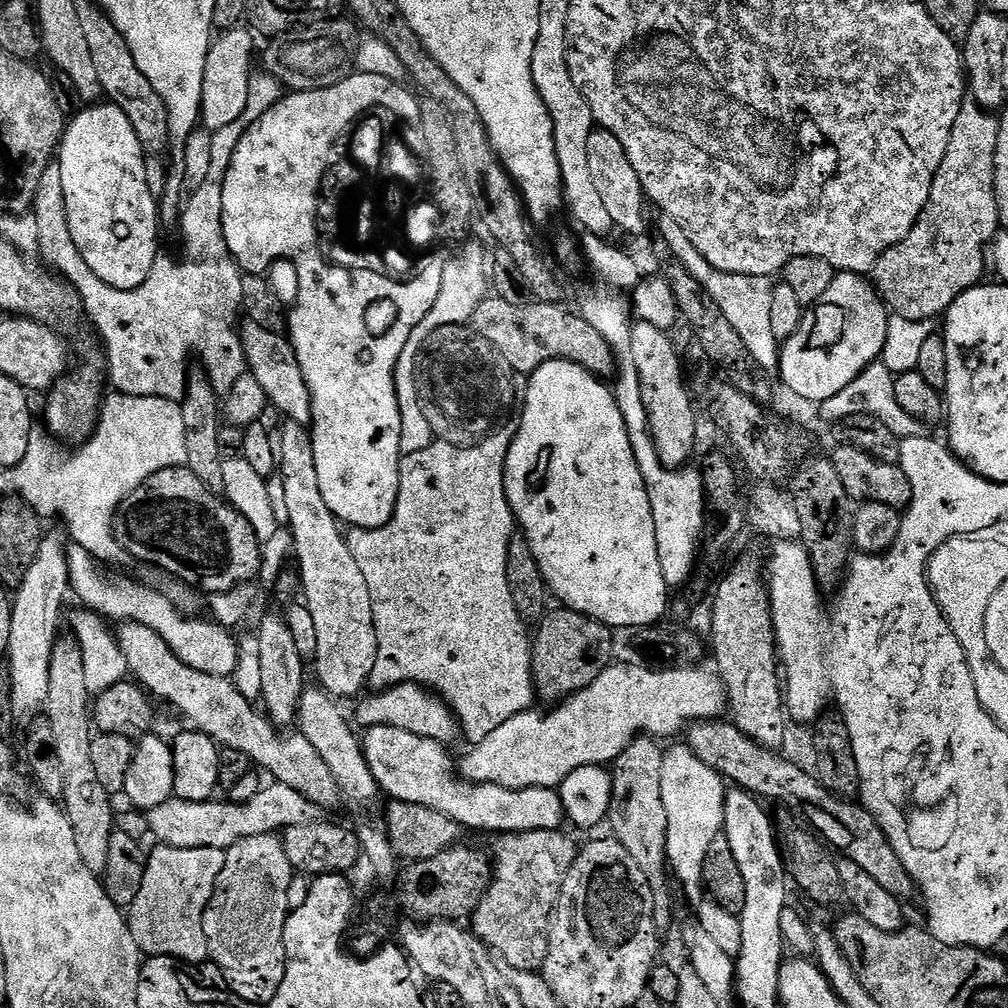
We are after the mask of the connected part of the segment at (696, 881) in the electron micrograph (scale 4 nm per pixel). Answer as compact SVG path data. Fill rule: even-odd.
M686 746L668 748L662 762L662 806L666 806L668 819L668 866L673 877L676 876L685 884L684 892L688 895L690 905L696 906L705 899L704 863L706 850L714 843L724 830L724 797L726 795L726 781L719 772L716 772L702 758L698 758Z

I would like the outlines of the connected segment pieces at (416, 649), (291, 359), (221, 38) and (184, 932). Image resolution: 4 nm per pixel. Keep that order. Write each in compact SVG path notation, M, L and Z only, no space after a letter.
M504 426L472 448L459 448L448 445L442 440L436 440L430 446L426 446L426 450L418 450L418 454L404 456L400 461L398 502L390 522L381 528L352 528L347 533L354 562L358 562L362 574L366 574L366 586L370 586L370 602L374 610L378 654L372 671L371 687L383 690L399 684L418 684L422 688L435 692L451 708L456 716L459 731L472 744L482 742L482 738L490 738L490 734L494 734L494 730L498 730L502 722L510 722L510 718L529 711L533 707L532 700L537 699L536 688L532 685L530 632L524 629L527 628L526 621L520 617L514 598L510 594L510 582L506 578L506 558L514 535L514 517L504 489L504 467L506 454L515 436L515 427Z
M248 320L239 325L242 346L245 348L247 371L266 390L269 405L277 408L287 421L294 424L311 425L312 395L302 374L302 366L298 366L296 352L287 335L266 330L266 326L258 326L258 322Z
M244 26L229 28L223 34L217 35L212 41L212 47L208 49L206 74L202 82L200 118L203 127L211 133L222 130L222 126L230 126L230 122L238 122L238 118L242 118L242 110L246 110L254 79L251 35L253 33Z
M160 844L148 852L146 878L142 878L138 898L126 909L128 929L145 957L169 956L185 964L199 965L209 959L204 915L225 862L223 848L175 848Z

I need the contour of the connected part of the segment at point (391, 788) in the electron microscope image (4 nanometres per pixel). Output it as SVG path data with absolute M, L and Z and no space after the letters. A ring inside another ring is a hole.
M376 724L373 728L367 729L362 736L362 747L364 749L364 757L370 766L370 770L374 774L377 784L380 786L381 793L385 797L392 800L401 800L407 804L421 804L430 810L438 810L442 814L446 814L446 818L450 818L461 829L468 830L473 828L476 832L492 832L491 834L503 834L505 832L533 832L534 830L546 830L547 832L555 832L561 827L560 823L565 823L564 807L562 806L562 798L559 791L554 788L523 788L522 790L514 790L506 786L494 786L493 784L470 784L467 780L458 775L457 769L454 767L454 760L448 757L449 749L445 745L440 744L436 740L430 738L422 738L418 734L410 734L410 730L398 730L389 724Z

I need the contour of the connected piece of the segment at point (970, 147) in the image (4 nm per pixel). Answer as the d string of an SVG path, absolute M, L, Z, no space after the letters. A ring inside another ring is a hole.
M965 102L960 108L958 122L954 122L954 130L950 134L950 146L946 146L946 154L942 158L942 166L938 166L938 174L930 186L930 198L926 202L926 206L922 210L918 222L914 222L910 234L906 234L906 238L902 242L898 242L893 248L886 250L886 254L882 254L882 258L878 258L876 267L870 273L871 283L874 285L876 293L880 295L881 300L884 301L891 315L901 316L907 320L935 321L947 313L948 307L963 292L976 287L977 284L985 279L984 264L986 268L986 253L989 251L992 241L996 239L998 233L1001 231L1000 219L998 218L998 202L996 201L996 191L994 190L994 154L998 146L999 125L1000 121L993 113L988 112L985 108L978 107L976 104Z

